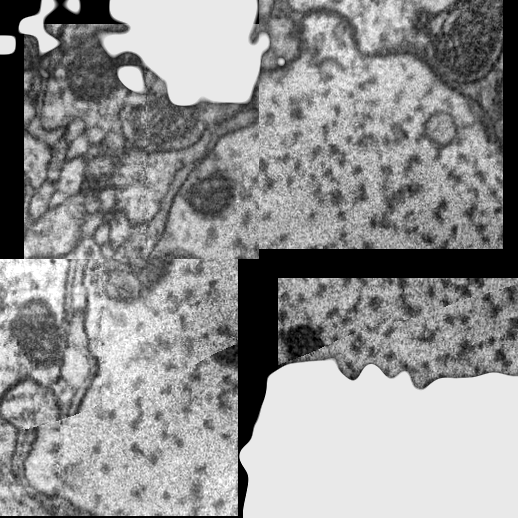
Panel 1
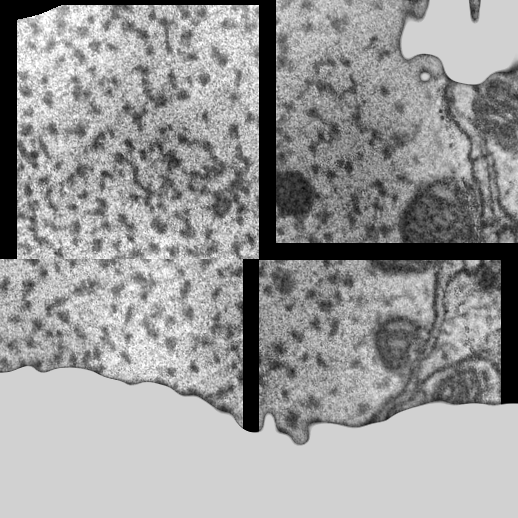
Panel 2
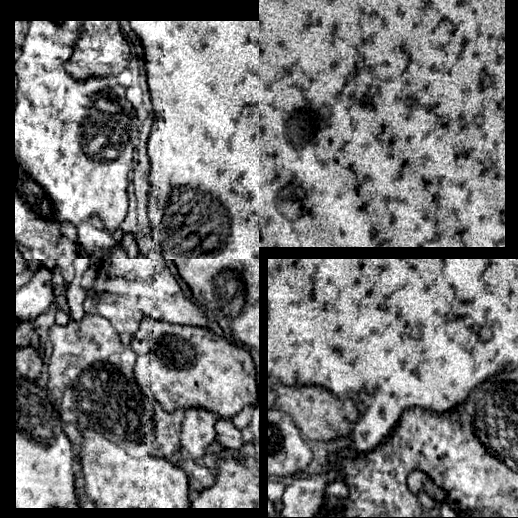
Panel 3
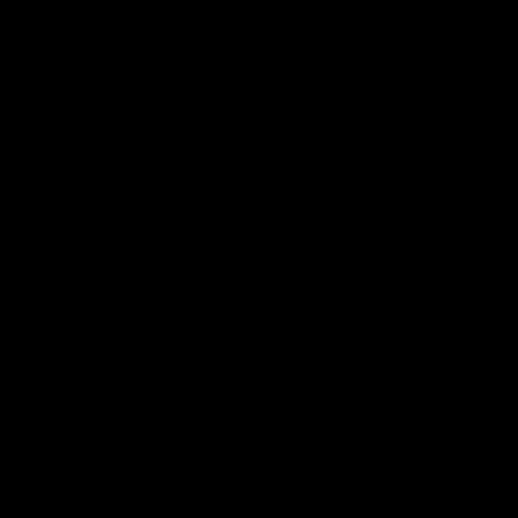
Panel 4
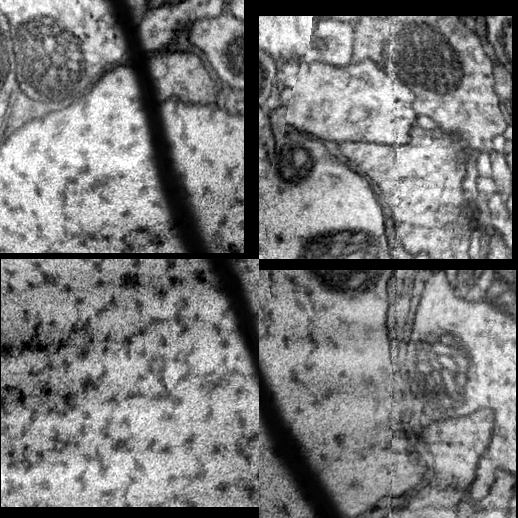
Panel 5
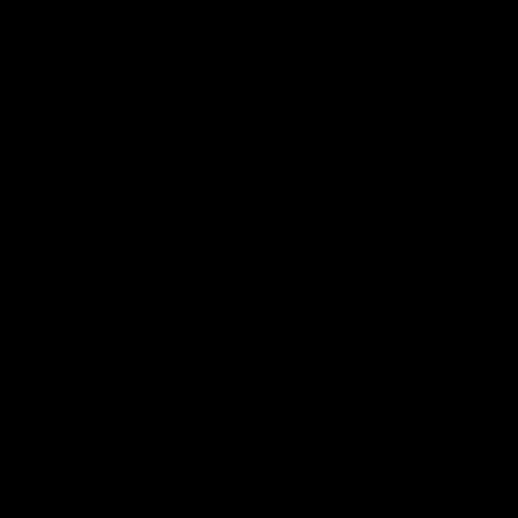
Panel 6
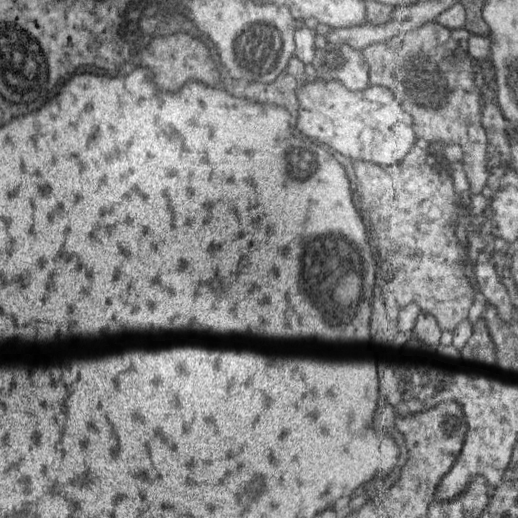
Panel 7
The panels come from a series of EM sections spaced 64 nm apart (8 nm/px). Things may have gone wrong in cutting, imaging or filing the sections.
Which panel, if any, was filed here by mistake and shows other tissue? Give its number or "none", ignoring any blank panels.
none

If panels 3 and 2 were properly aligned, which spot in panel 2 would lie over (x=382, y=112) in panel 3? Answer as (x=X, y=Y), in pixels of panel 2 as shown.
(x=207, y=220)

